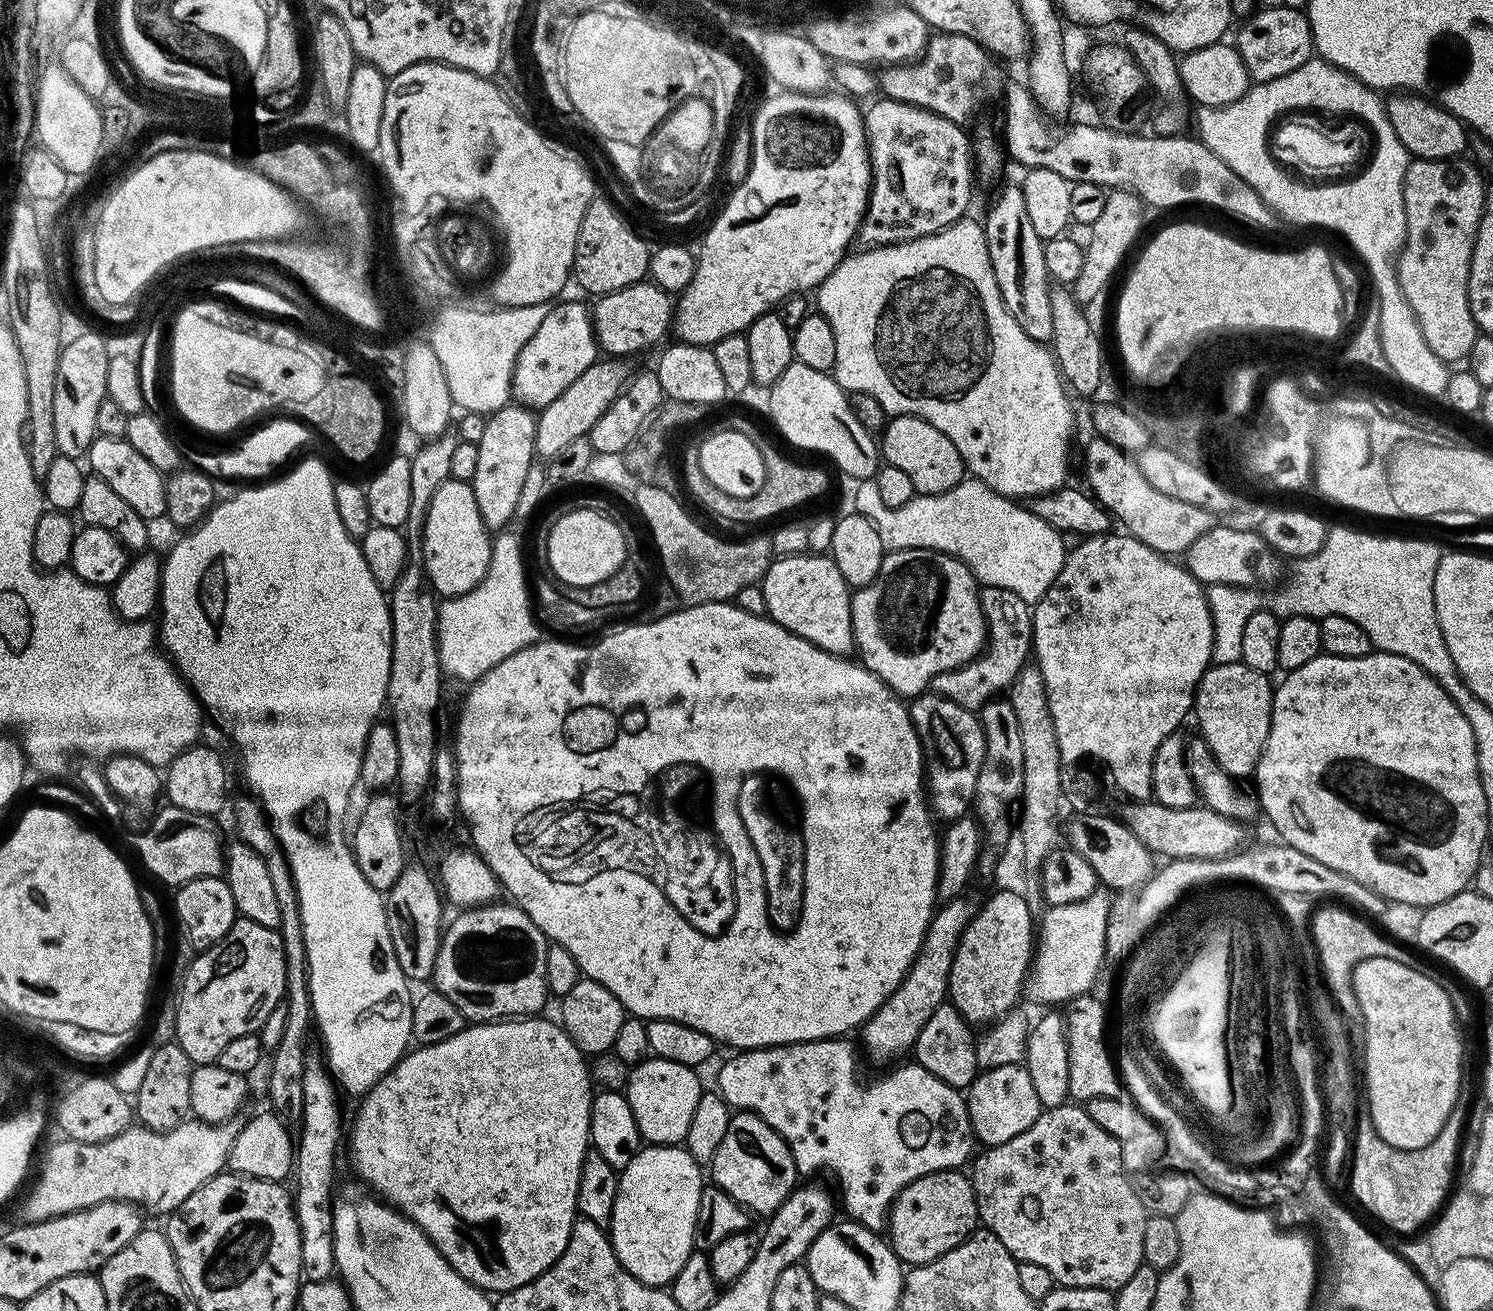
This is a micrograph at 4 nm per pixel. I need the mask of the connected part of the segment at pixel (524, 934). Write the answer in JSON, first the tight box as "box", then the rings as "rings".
{"box":[432,903,550,1022],"rings":[[[515,903],[481,904],[461,911],[452,925],[442,932],[436,969],[432,971],[435,991],[446,994],[468,1022],[499,1022],[509,1018],[527,1018],[543,1013],[544,1003],[550,1000],[546,986],[546,954],[550,943],[538,926]]]}

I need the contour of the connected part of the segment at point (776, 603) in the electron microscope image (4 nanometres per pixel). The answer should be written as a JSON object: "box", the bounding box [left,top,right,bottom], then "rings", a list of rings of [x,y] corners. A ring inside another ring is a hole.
{"box":[762,555,856,657],"rings":[[[831,555],[773,559],[764,572],[762,587],[769,620],[798,634],[798,638],[806,638],[806,642],[826,650],[831,656],[847,657],[853,651],[856,639],[852,633],[852,592]]]}

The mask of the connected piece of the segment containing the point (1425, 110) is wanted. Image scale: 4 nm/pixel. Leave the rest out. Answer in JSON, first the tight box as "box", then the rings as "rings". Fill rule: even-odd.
{"box":[1384,90,1470,160],"rings":[[[1403,90],[1389,96],[1392,97],[1387,97],[1384,112],[1390,118],[1390,126],[1394,126],[1394,134],[1398,134],[1398,142],[1406,146],[1409,157],[1418,160],[1455,160],[1469,151],[1470,132],[1463,120],[1424,96]]]}

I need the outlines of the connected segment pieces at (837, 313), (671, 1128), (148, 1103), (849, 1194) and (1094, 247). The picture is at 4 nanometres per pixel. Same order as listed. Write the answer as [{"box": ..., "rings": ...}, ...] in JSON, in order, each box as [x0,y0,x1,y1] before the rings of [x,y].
[{"box":[814,218,1072,498],"rings":[[[965,218],[940,232],[917,240],[859,251],[845,256],[842,263],[814,292],[815,311],[824,316],[834,334],[837,347],[834,375],[845,393],[861,392],[862,395],[877,400],[892,416],[917,416],[930,422],[930,426],[942,430],[942,434],[946,434],[946,438],[950,438],[950,442],[958,446],[958,454],[962,454],[965,469],[988,488],[994,489],[999,496],[1035,498],[1065,487],[1067,480],[1064,479],[1068,476],[1068,439],[1072,436],[1072,404],[1068,401],[1070,392],[1061,377],[1060,369],[1056,367],[1055,355],[1045,345],[1030,338],[1026,330],[1022,330],[1022,326],[1014,322],[1010,310],[1006,310],[1002,294],[998,290],[998,282],[994,278],[994,266],[990,266],[990,250],[986,246],[983,223],[976,221],[975,224],[971,218]]]},{"box":[626,1058,702,1145],"rings":[[[655,1058],[643,1060],[629,1071],[626,1095],[630,1110],[634,1110],[634,1122],[638,1122],[641,1137],[649,1145],[683,1145],[702,1091],[700,1074],[697,1069],[682,1066],[682,1062],[666,1062]]]},{"box":[134,1042,194,1132],"rings":[[[175,1042],[155,1046],[151,1053],[150,1066],[146,1066],[142,1086],[138,1086],[134,1094],[134,1116],[143,1127],[155,1132],[169,1132],[192,1116],[190,1078],[194,1065],[186,1050]]]},{"box":[715,1039,973,1233],"rings":[[[851,1039],[811,1040],[737,1051],[721,1066],[715,1087],[729,1108],[753,1112],[785,1140],[801,1177],[812,1178],[815,1172],[829,1172],[840,1183],[838,1200],[848,1211],[847,1219],[866,1226],[871,1232],[883,1233],[896,1195],[910,1186],[910,1182],[926,1174],[963,1169],[963,1164],[973,1159],[972,1123],[965,1093],[951,1088],[942,1078],[934,1078],[921,1064],[897,1063],[892,1066],[897,1068],[869,1084],[860,1080],[856,1048],[848,1040]]]},{"box":[1074,190,1145,306],"rings":[[[1112,190],[1104,197],[1102,214],[1092,223],[1093,234],[1088,244],[1083,246],[1084,261],[1074,285],[1074,295],[1081,305],[1088,306],[1091,300],[1100,296],[1100,291],[1112,280],[1112,275],[1120,268],[1124,255],[1132,248],[1132,243],[1144,228],[1145,205],[1139,196],[1127,190]]]}]

